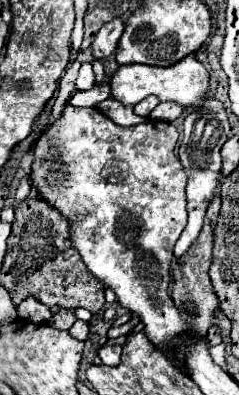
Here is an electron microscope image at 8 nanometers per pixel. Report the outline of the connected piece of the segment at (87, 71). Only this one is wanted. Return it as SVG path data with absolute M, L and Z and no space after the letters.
M83 64L79 70L79 78L77 78L77 90L91 90L93 84L95 84L93 68L91 64Z

